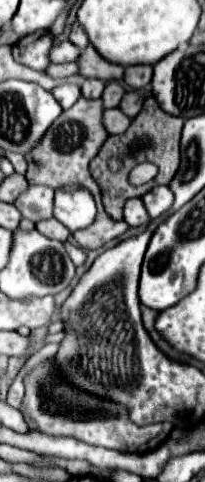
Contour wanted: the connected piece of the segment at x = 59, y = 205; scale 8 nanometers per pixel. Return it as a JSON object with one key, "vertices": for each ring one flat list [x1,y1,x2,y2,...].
{"vertices":[[56,189,54,195,54,217,68,229,86,229,96,221,96,203,86,189]]}

